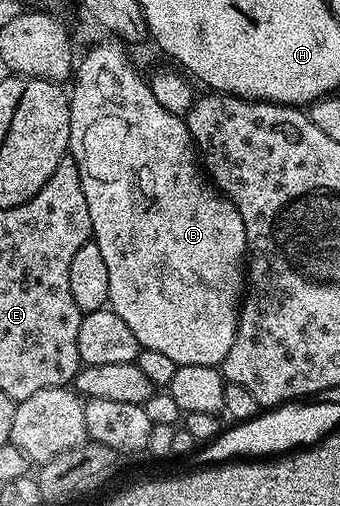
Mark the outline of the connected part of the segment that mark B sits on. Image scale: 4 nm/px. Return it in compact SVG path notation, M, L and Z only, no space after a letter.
M109 40L113 42L101 42L98 46L93 46L85 54L85 59L78 61L75 66L75 79L73 90L69 94L69 111L71 112L71 136L69 137L69 154L75 160L75 164L79 168L79 180L83 184L83 196L87 196L87 208L91 212L91 224L93 225L92 241L99 244L99 252L103 252L103 261L107 263L107 280L109 281L109 306L123 320L123 324L127 324L127 328L131 328L131 332L135 332L135 340L138 347L155 348L155 352L164 352L170 360L175 360L177 367L186 366L187 364L203 364L204 366L220 367L222 360L227 356L227 352L231 352L231 344L237 335L237 323L239 321L239 311L243 301L243 271L247 266L247 232L243 228L243 216L239 216L239 212L235 208L235 204L229 201L224 194L218 192L203 177L202 171L199 169L198 159L195 157L195 143L189 134L189 125L185 123L184 117L179 114L167 112L167 108L162 108L155 100L155 95L151 93L148 81L144 77L137 75L137 70L133 67L133 62L129 59L129 54L124 50L126 47L120 41Z

